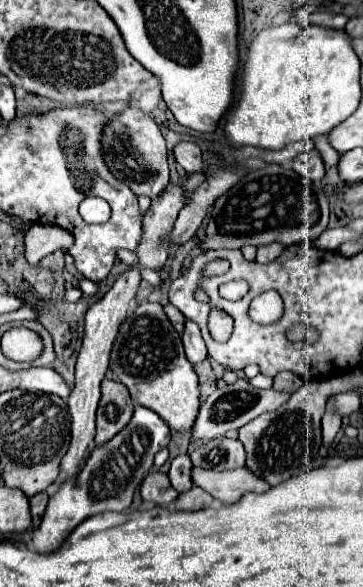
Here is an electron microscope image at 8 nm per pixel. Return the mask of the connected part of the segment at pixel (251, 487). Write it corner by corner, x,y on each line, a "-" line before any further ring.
247,467
235,469
235,471
211,471
211,469
191,469
191,479
195,485
203,487
207,493
211,493
215,499
219,499
223,505
237,503
245,493
265,493
269,491
269,483
265,479
259,479

